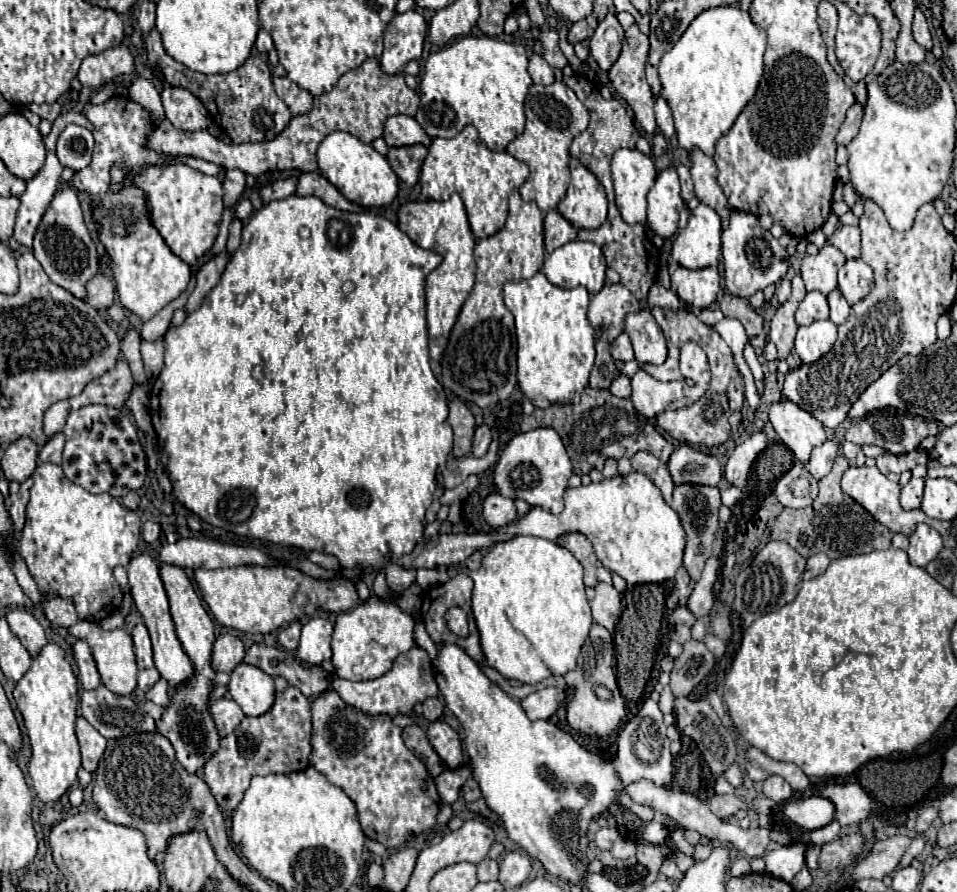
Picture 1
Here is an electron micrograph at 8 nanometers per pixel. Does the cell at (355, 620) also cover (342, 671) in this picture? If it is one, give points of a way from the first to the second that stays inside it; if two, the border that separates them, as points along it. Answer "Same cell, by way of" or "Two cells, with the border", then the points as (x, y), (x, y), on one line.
Same cell, by way of (348, 661)

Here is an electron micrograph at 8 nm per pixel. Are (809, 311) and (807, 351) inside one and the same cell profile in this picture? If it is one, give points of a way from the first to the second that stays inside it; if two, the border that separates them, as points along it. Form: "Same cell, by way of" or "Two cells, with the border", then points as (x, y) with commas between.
Two cells, with the border (798, 327), (812, 324), (817, 320), (829, 319)

